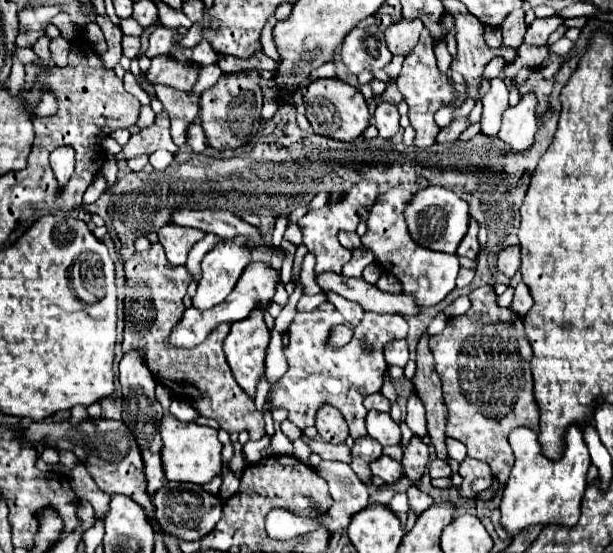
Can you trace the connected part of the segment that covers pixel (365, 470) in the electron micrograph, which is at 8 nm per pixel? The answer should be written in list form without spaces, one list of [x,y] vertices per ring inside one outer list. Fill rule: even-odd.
[[[369,436],[367,438],[359,438],[355,440],[355,446],[351,448],[353,450],[353,462],[351,462],[351,468],[355,470],[355,474],[365,482],[367,488],[371,488],[371,470],[369,470],[369,464],[377,458],[381,458],[383,454],[383,446],[377,442],[377,440],[371,440]]]

